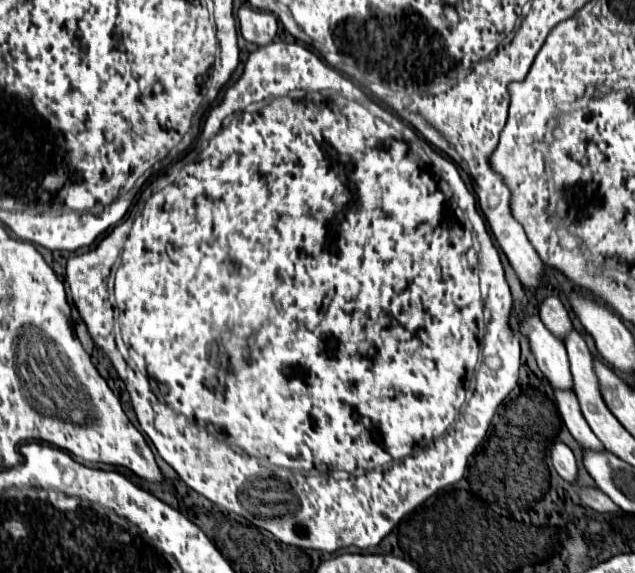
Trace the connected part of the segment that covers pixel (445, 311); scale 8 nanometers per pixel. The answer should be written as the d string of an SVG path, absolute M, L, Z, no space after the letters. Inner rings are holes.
M272 42L272 44L266 44L266 46L262 46L262 48L258 48L258 50L254 50L254 52L252 52L252 54L250 54L250 56L248 56L248 62L246 62L246 66L244 66L244 72L242 72L242 76L240 76L240 80L238 80L238 82L234 82L234 84L232 84L232 86L230 86L230 88L228 88L228 90L226 90L226 92L225 92L225 94L224 94L224 100L222 100L222 102L220 102L220 104L218 104L218 106L216 106L216 108L214 108L214 110L211 110L211 111L210 111L210 112L209 112L209 114L208 114L208 116L207 116L207 118L206 118L206 121L205 121L205 124L204 124L204 126L203 126L203 129L202 129L202 131L201 131L201 134L200 134L200 135L199 135L199 137L198 137L198 141L197 141L197 145L196 145L196 147L194 147L194 148L193 148L193 149L192 149L192 150L190 150L190 151L189 151L189 152L191 152L191 153L190 153L190 154L189 154L189 152L188 152L188 153L187 153L187 155L186 155L186 156L185 156L185 158L183 158L183 159L180 159L180 161L177 161L177 162L176 162L176 163L174 163L174 164L173 164L173 165L171 165L171 166L169 166L169 168L168 168L168 169L166 169L166 170L165 170L165 171L164 171L164 172L163 172L163 173L161 173L161 174L160 174L160 175L159 175L159 177L158 177L158 179L159 179L159 185L160 185L160 186L159 186L159 189L158 189L158 190L157 190L157 191L155 191L155 192L154 192L154 193L156 193L156 194L152 194L152 196L150 196L150 200L148 200L148 202L146 202L146 206L144 206L144 216L142 216L142 212L140 212L140 216L138 216L138 218L136 218L136 222L134 222L134 226L132 226L132 224L133 224L133 221L134 221L134 218L135 218L135 210L132 210L132 211L131 211L131 215L130 215L130 216L129 216L129 218L128 218L128 219L127 219L127 220L125 220L125 221L124 221L124 222L122 222L122 223L120 223L120 226L116 226L116 228L114 228L114 230L112 230L112 232L110 232L110 234L108 234L108 236L106 236L106 238L104 238L104 240L102 240L102 242L100 242L100 244L98 244L98 246L96 246L96 248L94 248L94 250L90 250L90 252L84 252L84 254L74 254L74 256L70 256L70 258L68 258L68 264L66 264L66 280L68 280L68 286L70 286L70 292L72 292L72 298L74 298L74 306L76 306L76 310L78 310L78 314L80 314L80 318L82 318L82 322L84 322L84 324L86 324L86 328L88 328L88 334L90 334L90 336L92 336L92 340L94 340L94 342L96 342L96 346L98 346L98 348L100 348L100 350L102 350L102 352L104 352L104 354L106 354L106 356L108 356L108 358L110 358L110 362L112 362L112 364L114 364L114 368L116 368L116 372L118 372L118 376L120 376L120 378L122 378L122 380L124 380L124 384L125 384L125 386L126 386L126 391L127 391L127 392L128 392L128 394L129 394L129 396L130 396L130 403L131 403L131 405L132 405L132 408L134 408L134 412L136 412L136 416L138 416L138 422L140 422L140 428L142 428L142 432L144 432L144 434L146 434L146 436L148 436L148 438L150 438L150 440L152 440L152 444L154 444L154 446L156 446L156 448L158 448L158 454L160 454L160 456L162 456L162 458L164 458L164 460L166 460L166 462L168 462L168 464L170 464L170 466L172 466L172 468L174 468L174 470L176 470L176 472L178 472L178 476L180 476L180 478L182 478L182 480L184 480L184 482L186 482L186 484L188 484L188 486L190 486L190 488L192 488L192 490L196 490L196 492L198 492L198 494L202 494L202 496L204 496L204 498L208 498L208 500L212 500L212 502L214 502L214 504L216 504L216 506L222 506L222 508L226 508L226 510L232 510L232 512L236 512L236 514L240 514L240 516L244 516L244 518L246 518L246 520L248 520L248 522L252 522L252 524L254 524L254 526L258 526L258 528L262 528L262 530L268 530L268 532L272 532L272 534L274 534L274 536L276 536L276 538L278 538L278 540L280 540L280 542L284 542L284 544L292 544L292 546L298 546L298 548L312 548L312 550L322 550L322 552L330 552L330 554L332 554L332 552L336 552L336 550L340 550L340 548L348 548L348 546L358 546L358 548L372 548L372 546L378 546L378 544L380 544L380 542L382 542L382 540L384 540L384 538L386 538L386 536L388 536L388 534L390 534L390 532L392 532L392 530L394 530L394 526L396 526L396 524L398 524L398 522L400 522L400 520L402 520L402 518L404 518L404 516L406 516L406 514L410 514L410 512L412 512L412 510L414 510L414 508L418 508L418 506L420 506L420 504L422 504L422 502L424 502L424 500L428 500L428 498L430 498L430 496L432 496L432 494L436 494L436 492L438 492L438 490L442 490L442 488L446 488L446 486L450 486L450 484L454 484L454 482L458 482L458 480L460 480L460 478L462 478L462 476L464 476L464 474L466 474L466 472L467 472L467 469L468 469L468 459L469 459L469 457L470 457L470 456L472 456L472 455L473 455L473 454L475 454L475 453L476 453L476 452L474 452L474 450L477 450L477 449L478 449L478 444L480 444L480 442L482 442L482 440L484 440L484 434L486 434L486 432L488 432L488 426L490 426L490 422L492 422L492 418L494 418L494 414L496 414L496 410L498 410L498 406L500 406L500 404L502 404L502 402L504 402L504 398L506 398L506 396L508 396L508 394L510 394L510 392L512 392L512 390L514 390L514 388L516 388L516 386L518 386L518 370L520 370L520 342L518 342L518 336L516 336L516 334L514 334L514 332L512 332L512 330L510 330L510 326L508 326L508 318L510 318L510 308L512 308L512 296L510 296L510 288L509 288L509 285L508 285L508 283L507 283L507 281L506 281L506 278L505 278L505 271L504 271L504 268L503 268L503 265L502 265L502 262L501 262L501 260L500 260L500 254L499 254L499 251L498 251L498 250L496 250L496 246L494 246L494 242L492 242L492 238L490 238L490 234L488 234L488 232L486 232L486 224L484 224L484 218L483 218L483 216L482 216L482 215L481 215L481 213L480 213L480 212L479 212L479 210L478 210L478 208L477 208L477 200L476 200L476 198L474 198L474 196L472 196L472 194L470 194L470 190L468 190L468 188L466 188L466 184L464 184L464 180L462 180L462 178L460 178L460 174L458 174L458 168L456 168L456 164L454 164L454 162L450 162L450 159L449 159L449 158L447 158L447 160L446 160L446 157L445 157L445 158L444 158L444 157L443 157L443 155L442 155L442 154L441 154L441 153L440 153L440 152L439 152L439 154L438 154L438 152L436 152L436 150L435 150L435 149L434 149L434 148L433 148L433 147L432 147L432 146L429 146L429 144L428 144L428 143L427 143L427 142L426 142L426 141L425 141L425 140L424 140L424 139L423 139L423 138L419 138L419 136L418 136L418 134L417 134L417 132L416 132L416 131L415 131L415 130L414 130L414 129L413 129L413 128L410 128L410 126L408 126L408 124L404 124L404 122L402 122L402 120L400 120L400 118L398 118L398 116L396 116L396 114L394 114L394 112L392 112L392 106L388 106L388 104L386 104L386 102L383 102L383 104L385 104L385 105L386 105L386 106L387 106L387 107L388 107L388 108L391 108L391 110L388 110L388 108L384 108L384 106L380 106L380 104L378 104L378 102L381 102L381 101L377 101L377 102L374 102L374 100L375 100L375 96L374 96L374 94L372 94L372 92L370 92L370 90L368 90L368 88L364 88L364 86L362 86L362 84L361 84L361 88L362 88L362 89L363 89L363 91L364 91L364 92L363 92L363 91L362 91L362 90L361 90L361 89L360 89L360 87L359 87L359 86L358 86L358 85L356 85L356 83L355 83L355 82L353 82L353 80L352 80L352 81L351 81L351 80L350 80L350 79L354 79L354 78L350 78L350 76L346 76L346 74L345 74L345 75L343 75L343 74L342 74L342 73L341 73L341 72L336 72L336 69L335 69L335 68L330 68L330 66L329 66L329 65L328 65L328 64L327 64L327 63L326 63L326 62L325 62L325 61L324 61L324 60L322 60L322 59L321 59L321 58L318 58L318 56L316 56L316 54L314 54L314 52L310 52L310 50L308 50L308 48L306 48L306 46L302 46L302 44L296 44L296 42L292 42L292 44L288 44L288 42Z

